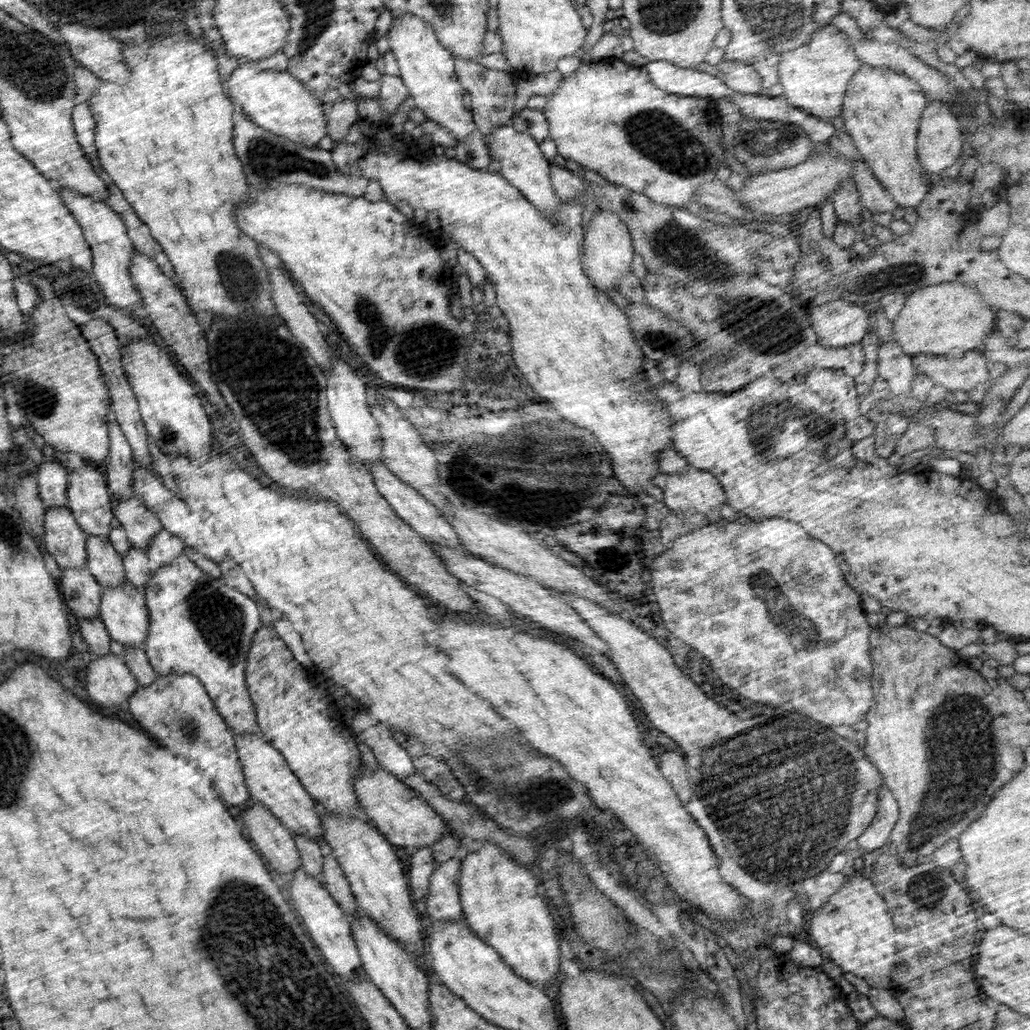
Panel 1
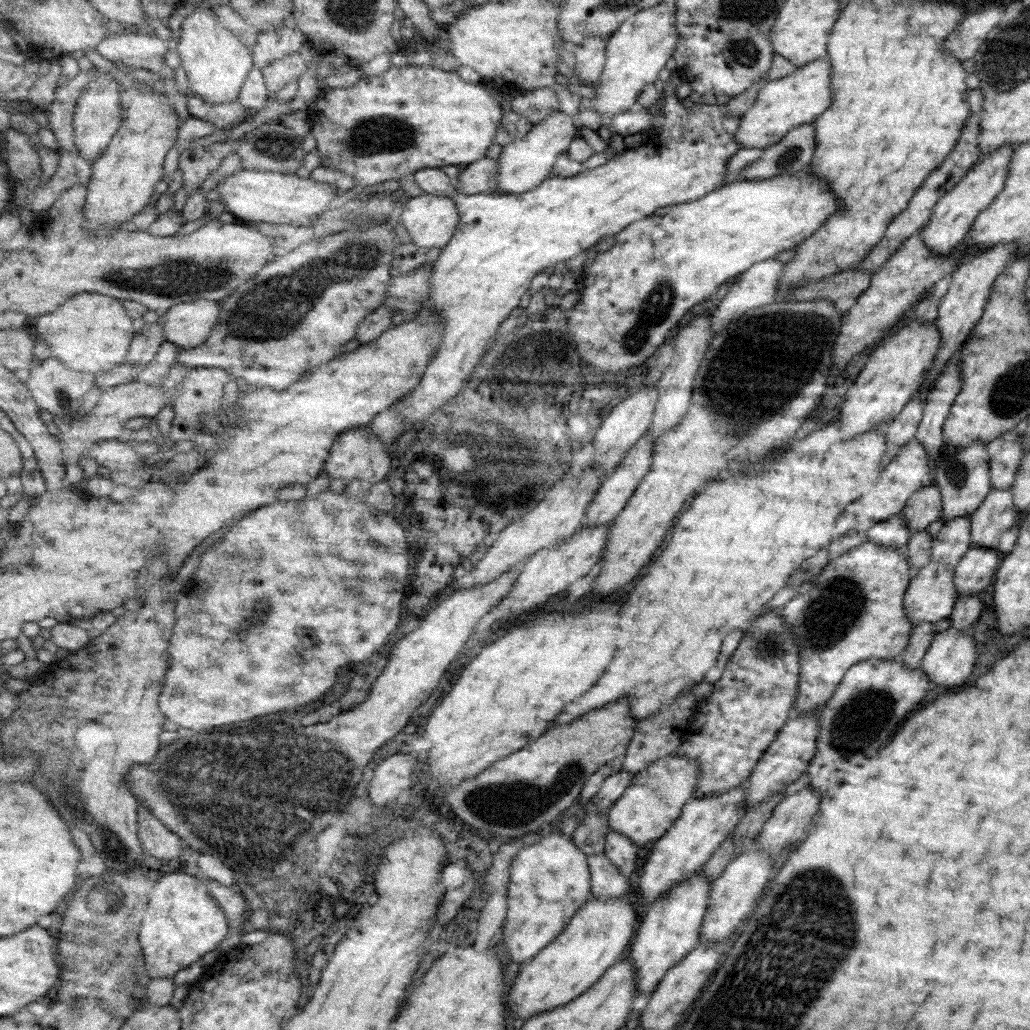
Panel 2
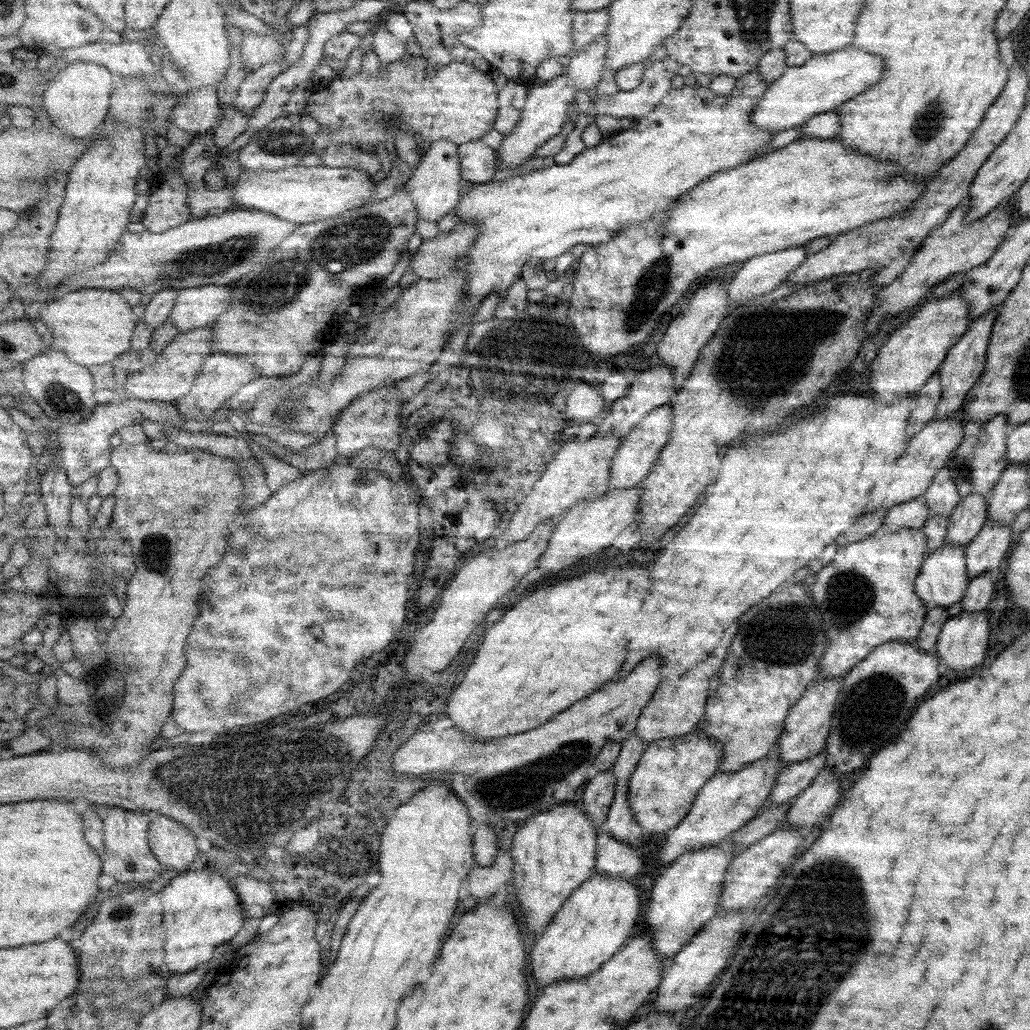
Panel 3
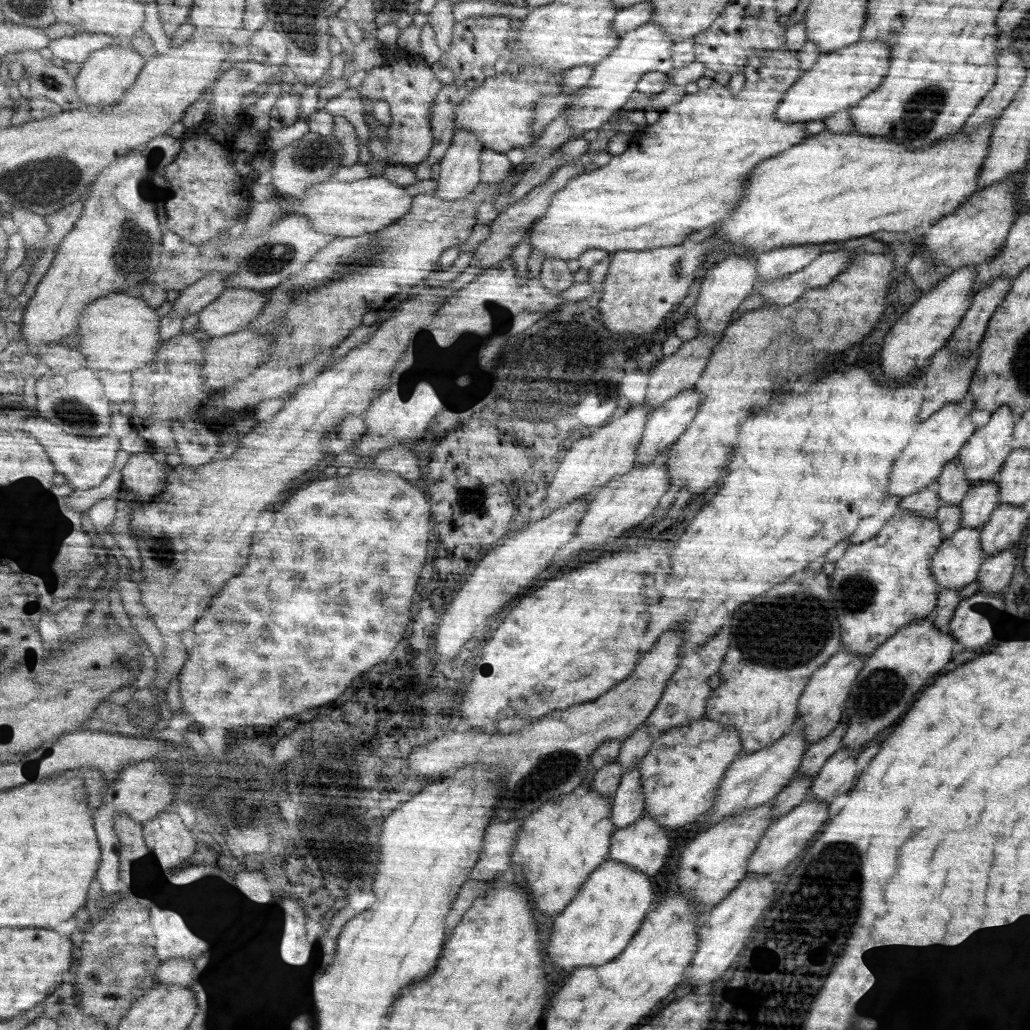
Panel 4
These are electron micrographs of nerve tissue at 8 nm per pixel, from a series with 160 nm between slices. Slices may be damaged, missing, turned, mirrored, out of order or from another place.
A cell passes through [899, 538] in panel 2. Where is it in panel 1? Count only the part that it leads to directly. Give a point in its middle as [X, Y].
[164, 548]

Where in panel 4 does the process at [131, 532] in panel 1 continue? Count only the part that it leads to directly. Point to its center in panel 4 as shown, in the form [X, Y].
[952, 485]

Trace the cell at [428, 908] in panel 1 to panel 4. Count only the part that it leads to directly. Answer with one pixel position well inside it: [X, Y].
[645, 847]

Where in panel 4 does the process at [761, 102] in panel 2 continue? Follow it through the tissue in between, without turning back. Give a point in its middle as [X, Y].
[841, 79]

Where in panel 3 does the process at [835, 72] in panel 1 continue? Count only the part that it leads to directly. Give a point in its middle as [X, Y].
[194, 29]

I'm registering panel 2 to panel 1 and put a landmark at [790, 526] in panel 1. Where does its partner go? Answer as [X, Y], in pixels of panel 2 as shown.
[239, 523]

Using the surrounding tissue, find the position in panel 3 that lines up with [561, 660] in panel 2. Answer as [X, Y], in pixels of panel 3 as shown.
[567, 647]

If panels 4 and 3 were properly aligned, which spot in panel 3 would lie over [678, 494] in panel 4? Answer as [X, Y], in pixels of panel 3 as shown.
[676, 491]

